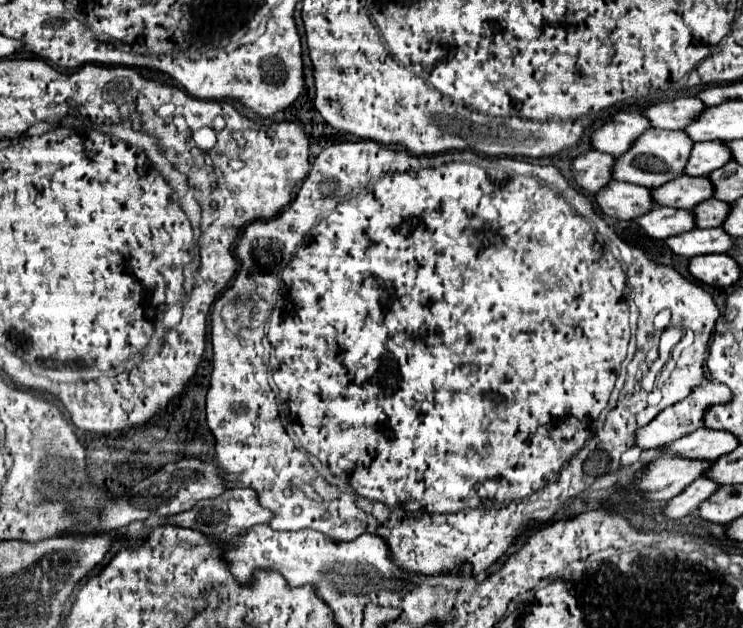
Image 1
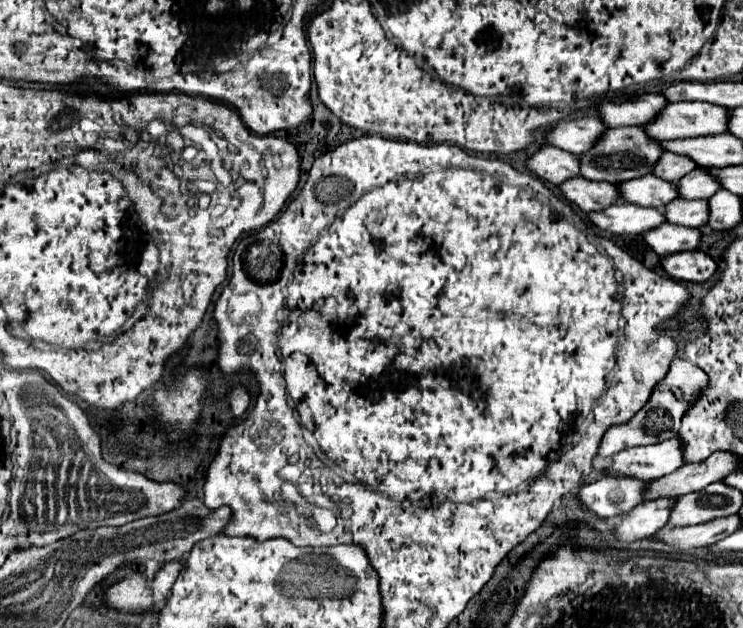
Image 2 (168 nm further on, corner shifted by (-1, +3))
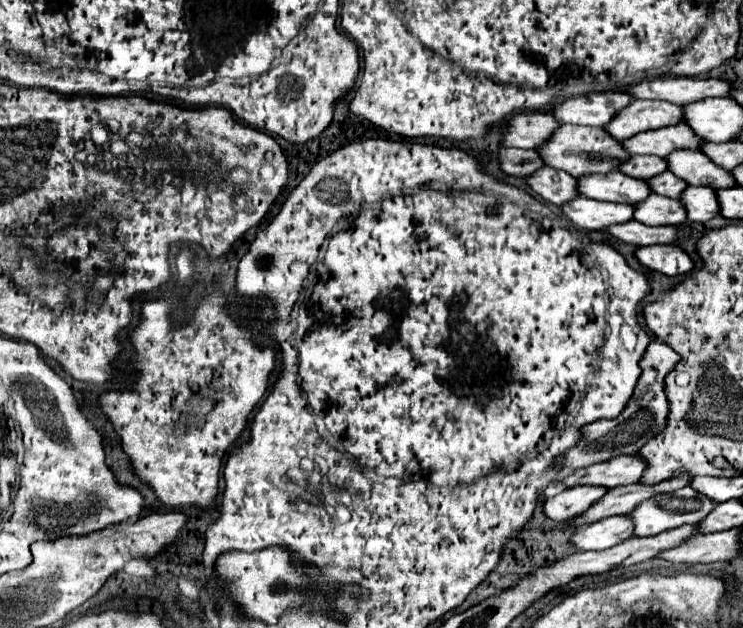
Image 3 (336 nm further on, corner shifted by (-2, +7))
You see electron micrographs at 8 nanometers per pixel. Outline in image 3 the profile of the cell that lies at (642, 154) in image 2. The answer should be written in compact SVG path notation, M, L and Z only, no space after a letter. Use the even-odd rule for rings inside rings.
M561 125L553 137L539 147L539 153L545 161L545 165L553 169L561 169L571 173L573 177L583 177L583 175L603 175L611 171L619 171L623 161L631 159L631 153L623 147L621 141L615 141L605 129L601 127L581 127L581 125ZM575 165L575 167L567 167Z

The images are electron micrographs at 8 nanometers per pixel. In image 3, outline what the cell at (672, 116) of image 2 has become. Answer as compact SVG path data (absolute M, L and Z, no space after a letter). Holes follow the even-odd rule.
M637 99L621 109L615 119L605 127L615 139L629 139L643 131L653 131L667 125L681 123L683 107L669 101L643 101Z

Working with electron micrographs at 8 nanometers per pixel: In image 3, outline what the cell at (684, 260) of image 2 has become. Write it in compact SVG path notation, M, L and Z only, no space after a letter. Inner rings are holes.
M649 245L637 249L637 259L663 275L685 275L693 271L695 263L679 245Z

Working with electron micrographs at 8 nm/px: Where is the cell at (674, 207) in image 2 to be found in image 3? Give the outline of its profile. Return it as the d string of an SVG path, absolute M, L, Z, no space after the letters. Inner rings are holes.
M653 193L643 203L635 205L635 219L645 225L681 225L687 221L681 199L659 197Z

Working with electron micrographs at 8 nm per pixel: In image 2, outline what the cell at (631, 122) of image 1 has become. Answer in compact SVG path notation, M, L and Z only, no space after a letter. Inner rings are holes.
M598 117L562 121L554 129L550 129L550 133L546 137L546 145L580 155L586 149L590 149L590 145L594 145L594 141L600 137L602 129L606 129L606 127L602 125L602 121Z

